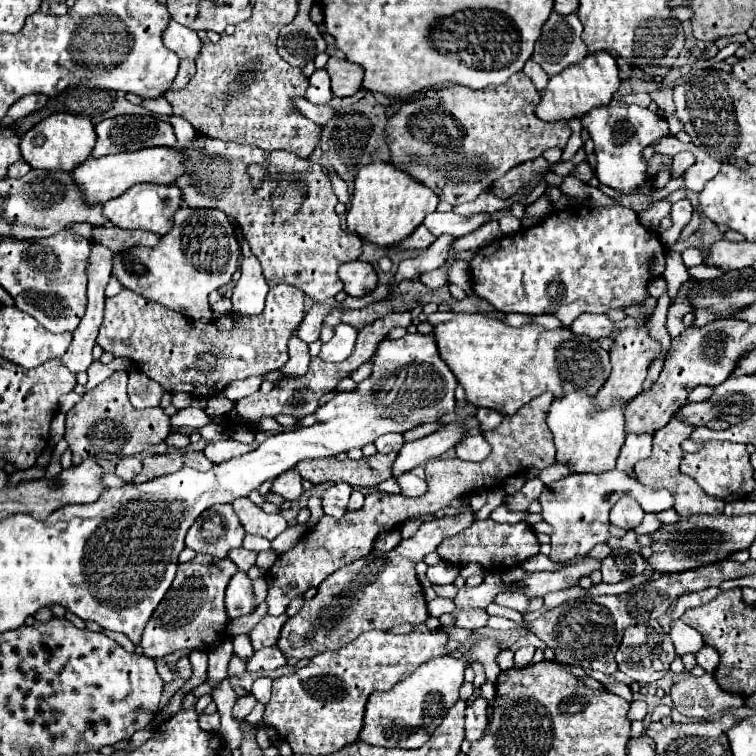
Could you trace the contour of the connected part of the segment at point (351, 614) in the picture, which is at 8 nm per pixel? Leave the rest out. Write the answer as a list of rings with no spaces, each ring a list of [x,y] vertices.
[[[469,506],[457,518],[435,518],[431,522],[423,522],[411,538],[403,540],[393,550],[373,550],[369,556],[359,558],[327,576],[319,584],[317,594],[307,600],[281,630],[277,646],[287,656],[287,662],[295,664],[301,658],[313,658],[325,650],[347,646],[367,630],[389,630],[403,622],[425,622],[427,603],[421,584],[417,582],[415,564],[423,560],[427,552],[435,552],[443,538],[455,536],[471,522],[473,510]]]

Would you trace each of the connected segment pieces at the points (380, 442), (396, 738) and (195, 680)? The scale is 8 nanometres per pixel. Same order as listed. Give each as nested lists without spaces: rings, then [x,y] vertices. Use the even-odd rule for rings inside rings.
[[[401,434],[379,436],[375,440],[375,446],[377,446],[377,452],[399,452],[403,446],[403,436]]]
[[[479,638],[475,646],[465,650],[463,656],[455,658],[447,654],[433,658],[419,666],[409,678],[395,684],[391,690],[373,692],[367,702],[365,724],[359,734],[359,740],[385,748],[421,748],[429,740],[433,730],[443,722],[447,710],[457,702],[459,688],[463,684],[463,672],[469,662],[481,662],[487,670],[487,678],[491,678],[491,682],[497,680],[497,676],[501,674],[501,668],[497,664],[501,644],[501,638]]]
[[[191,652],[189,660],[191,660],[191,666],[193,666],[193,676],[189,680],[185,680],[185,684],[181,688],[183,694],[189,694],[189,690],[197,688],[201,682],[207,680],[207,654]]]

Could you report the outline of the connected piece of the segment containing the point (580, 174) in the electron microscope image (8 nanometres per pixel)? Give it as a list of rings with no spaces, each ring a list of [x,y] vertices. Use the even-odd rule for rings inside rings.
[[[583,161],[577,165],[570,174],[577,176],[577,178],[585,183],[594,177],[594,172],[587,161]]]

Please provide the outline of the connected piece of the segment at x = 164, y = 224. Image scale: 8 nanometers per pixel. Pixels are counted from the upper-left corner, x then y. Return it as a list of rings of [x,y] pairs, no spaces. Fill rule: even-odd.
[[[135,184],[119,198],[103,204],[103,216],[119,228],[141,228],[155,234],[171,230],[173,214],[181,206],[181,190],[175,184]]]

